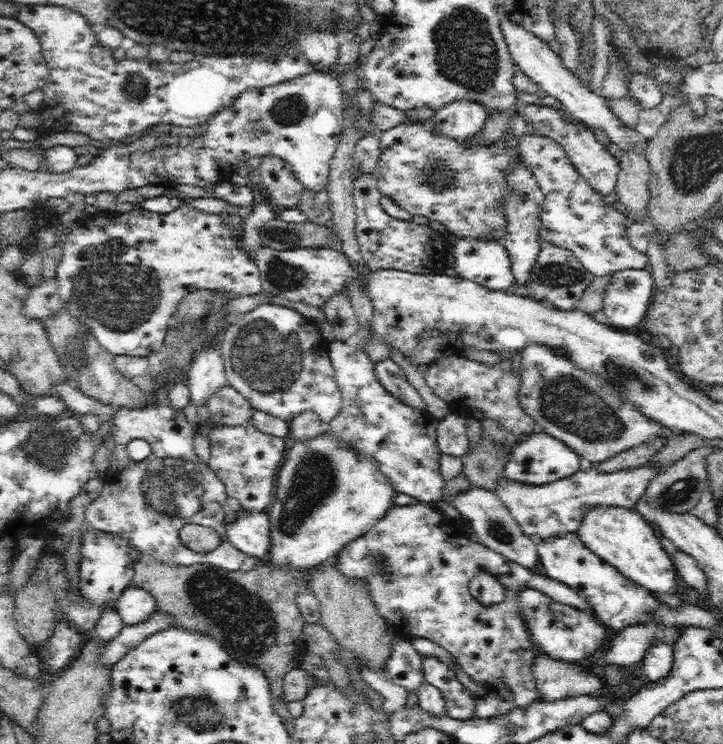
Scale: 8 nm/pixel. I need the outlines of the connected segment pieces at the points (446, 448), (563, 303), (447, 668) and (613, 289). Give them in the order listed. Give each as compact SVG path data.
M452 412L436 420L437 445L441 453L462 457L469 446L469 435L465 425L466 415Z
M542 236L538 239L540 239L540 252L538 252L536 264L530 270L529 284L522 287L514 282L515 284L509 292L542 301L544 304L550 304L565 311L576 309L577 303L582 299L595 276L584 268L584 265L578 261L578 257L574 256L570 249L552 244Z
M434 656L423 658L425 682L438 688L446 702L447 719L468 721L476 718L477 699L456 678L454 668Z
M648 269L618 270L611 274L610 283L605 293L602 309L612 327L630 328L630 326L644 323L646 311L656 291L654 279Z

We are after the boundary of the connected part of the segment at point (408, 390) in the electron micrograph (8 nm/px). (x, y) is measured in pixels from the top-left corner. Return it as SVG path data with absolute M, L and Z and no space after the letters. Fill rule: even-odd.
M391 358L376 362L374 372L380 380L380 384L390 394L414 408L426 410L426 404L422 401L418 390L408 383L404 370Z

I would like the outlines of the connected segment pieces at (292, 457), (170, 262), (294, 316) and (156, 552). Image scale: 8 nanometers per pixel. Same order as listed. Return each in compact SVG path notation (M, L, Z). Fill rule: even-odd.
M326 432L320 434L317 438L306 443L300 443L298 441L291 441L288 445L287 450L284 452L284 460L278 476L276 477L278 488L276 490L276 500L272 504L272 508L268 509L270 527L270 548L267 558L277 566L285 566L285 568L296 568L305 573L316 568L318 564L322 562L335 559L336 556L349 542L352 542L355 538L366 534L377 520L384 517L386 511L394 506L394 497L398 494L392 485L387 481L387 478L380 472L379 465L373 461L370 456L363 456L361 452L358 452L351 444L340 443L334 439L334 435Z
M186 204L172 211L170 214L158 214L158 212L149 212L143 207L136 206L133 210L124 214L120 213L120 216L112 219L86 215L86 218L70 234L66 234L66 238L64 238L64 246L61 247L61 260L55 271L61 303L66 305L66 309L70 311L70 314L73 314L80 322L89 326L96 340L113 355L149 356L159 350L160 346L164 345L164 338L166 338L172 314L176 312L176 307L181 303L182 298L185 298L190 292L196 290L232 291L238 296L258 295L264 292L260 282L258 265L252 259L248 259L248 255L240 248L239 238L232 234L232 231L228 229L228 225L224 223L224 219L220 215L205 214L199 209Z
M266 303L256 306L254 310L242 314L242 316L234 323L230 323L224 330L222 330L221 336L219 337L218 343L220 348L220 355L222 355L222 360L224 361L225 373L228 379L228 384L232 385L248 402L255 408L255 410L261 410L271 414L272 416L281 418L290 423L292 418L296 418L300 412L315 412L320 417L322 422L329 423L337 414L340 412L342 406L341 392L338 383L335 381L335 370L333 369L330 357L329 357L329 347L328 341L322 337L320 330L316 327L316 322L314 320L305 317L300 312L295 309L278 306L278 304Z
M170 379L160 386L154 396L151 397L152 404L146 404L144 408L116 409L110 429L115 447L107 470L108 476L106 480L122 489L118 490L120 494L104 494L102 492L102 496L98 500L95 499L87 505L85 525L91 529L117 534L125 538L133 549L151 554L154 558L168 564L173 562L180 566L192 566L198 563L208 563L229 571L242 569L246 572L254 568L262 558L244 554L228 540L227 524L224 522L224 503L228 498L226 485L208 464L204 464L196 456L193 448L197 427L186 419L181 409L169 406L167 393L174 383L174 380ZM136 438L142 438L152 446L152 454L142 462L134 462L126 454L128 443ZM188 522L214 528L220 535L220 546L217 546L212 552L204 552L204 554L194 552L185 547L182 544L182 540L180 540L179 532L182 526L188 524Z

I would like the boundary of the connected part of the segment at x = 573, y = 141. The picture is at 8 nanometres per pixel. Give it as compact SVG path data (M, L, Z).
M541 104L519 105L518 114L522 115L526 122L532 123L532 128L536 135L553 138L562 149L566 151L570 163L583 174L584 179L588 181L590 187L602 196L607 196L615 192L618 173L620 173L620 162L609 154L606 146L596 141L594 131L591 127L584 125L582 122L577 124L568 123L560 113L550 106Z

